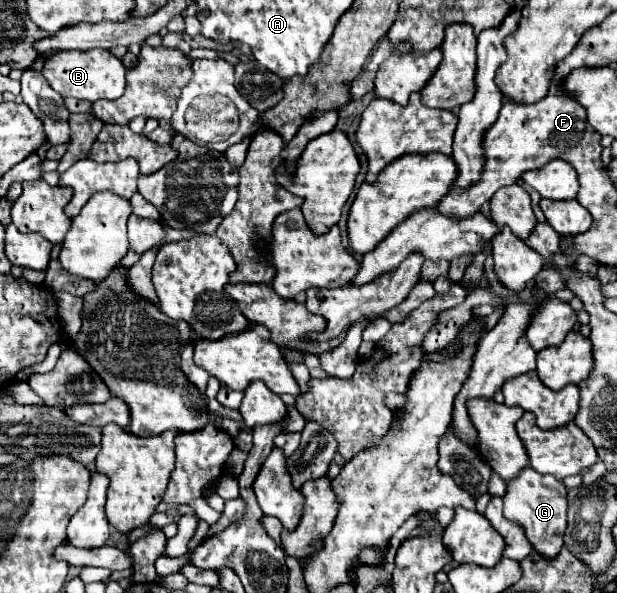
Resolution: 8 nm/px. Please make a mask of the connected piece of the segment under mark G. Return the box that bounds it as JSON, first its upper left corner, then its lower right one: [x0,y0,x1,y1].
[504,469,568,559]

